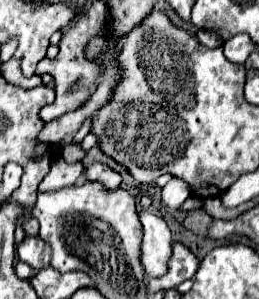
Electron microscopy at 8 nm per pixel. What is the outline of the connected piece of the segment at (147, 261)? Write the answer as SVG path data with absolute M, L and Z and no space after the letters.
M149 211L139 213L143 225L141 241L141 265L149 277L161 277L167 271L171 257L171 231L159 215Z

